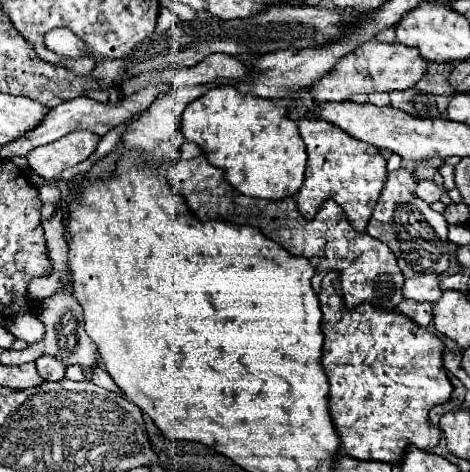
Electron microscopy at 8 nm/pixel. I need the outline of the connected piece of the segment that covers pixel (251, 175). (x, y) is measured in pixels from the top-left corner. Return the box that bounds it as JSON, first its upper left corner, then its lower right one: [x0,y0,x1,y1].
[181,85,307,199]

